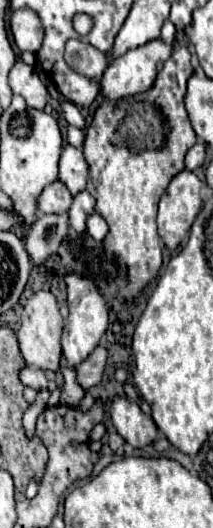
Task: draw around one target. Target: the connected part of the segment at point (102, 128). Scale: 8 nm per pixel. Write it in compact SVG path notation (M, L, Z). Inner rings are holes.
M175 47L173 55L167 59L165 67L159 71L153 87L145 91L145 101L157 105L171 123L171 133L167 137L167 143L159 151L143 151L139 155L133 155L125 147L113 145L115 127L125 115L125 105L103 101L91 125L85 133L85 145L83 155L89 165L89 177L87 177L87 191L95 197L95 213L99 213L107 225L109 233L105 235L103 243L109 243L113 247L113 253L121 263L125 263L125 287L119 291L119 297L123 301L133 301L143 287L159 273L161 269L161 245L159 245L159 233L157 233L157 203L159 197L165 193L169 181L185 169L185 153L189 147L195 145L195 131L187 111L185 111L185 87L187 79L193 73L191 67L191 53L187 47Z

